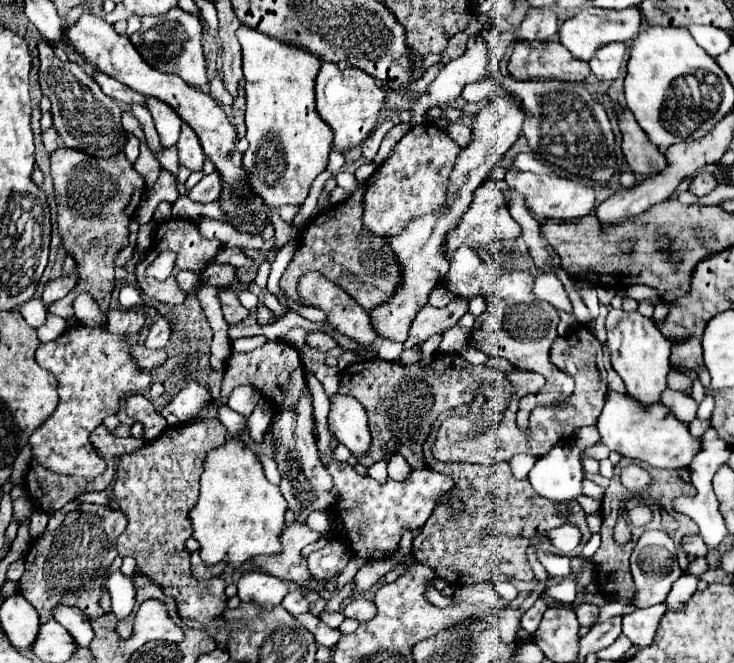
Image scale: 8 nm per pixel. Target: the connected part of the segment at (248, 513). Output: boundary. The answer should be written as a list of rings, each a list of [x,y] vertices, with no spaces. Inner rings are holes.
[[[231,437],[223,447],[207,455],[201,475],[201,495],[189,515],[203,563],[217,565],[223,561],[239,569],[251,557],[281,553],[279,535],[285,529],[285,511],[287,501],[279,487],[267,481],[257,455],[239,437]]]

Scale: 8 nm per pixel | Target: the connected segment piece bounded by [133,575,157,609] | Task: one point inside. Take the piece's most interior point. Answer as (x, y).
(145, 590)

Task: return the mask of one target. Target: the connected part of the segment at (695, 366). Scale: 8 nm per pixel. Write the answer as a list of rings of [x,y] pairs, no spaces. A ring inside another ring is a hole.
[[[692,338],[684,344],[674,343],[671,350],[670,362],[675,366],[693,369],[701,384],[705,388],[710,386],[711,378],[703,363],[702,346],[698,339]]]

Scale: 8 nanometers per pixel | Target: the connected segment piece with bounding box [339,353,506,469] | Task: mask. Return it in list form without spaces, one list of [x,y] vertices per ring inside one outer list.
[[[439,353],[429,365],[399,365],[381,359],[365,359],[345,367],[339,379],[339,393],[355,397],[365,407],[373,435],[369,453],[359,457],[359,463],[371,467],[377,461],[389,461],[391,455],[397,453],[407,459],[411,469],[427,467],[423,443],[427,441],[437,415],[471,403],[479,394],[486,397],[486,405],[491,405],[488,398],[504,393],[505,380],[501,371],[484,365],[472,365],[459,353]]]

